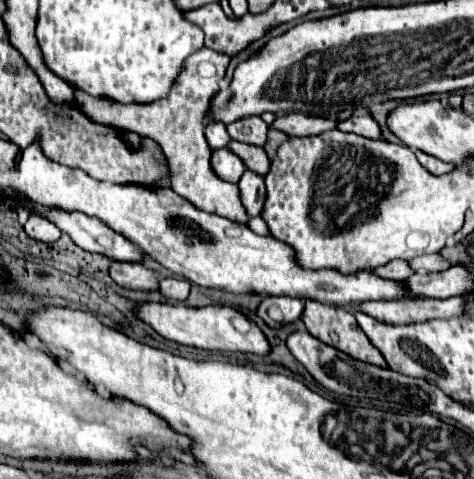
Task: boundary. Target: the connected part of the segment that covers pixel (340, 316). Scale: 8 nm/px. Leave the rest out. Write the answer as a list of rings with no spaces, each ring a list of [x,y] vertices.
[[[307,300],[301,320],[305,322],[307,330],[317,340],[321,340],[321,342],[325,342],[329,346],[337,346],[341,352],[347,352],[355,360],[365,360],[365,362],[371,362],[371,364],[377,364],[377,366],[383,366],[383,368],[387,366],[387,362],[381,356],[381,352],[377,352],[377,348],[373,348],[373,344],[369,344],[369,338],[361,332],[361,328],[357,328],[357,320],[355,320],[355,316],[349,310],[339,308],[339,306],[325,306],[321,302]]]

